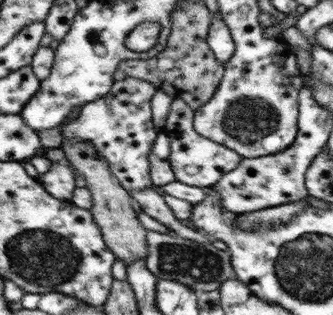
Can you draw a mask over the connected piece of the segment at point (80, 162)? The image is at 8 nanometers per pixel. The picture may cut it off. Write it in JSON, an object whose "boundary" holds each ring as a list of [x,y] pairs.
{"boundary":[[[65,138],[60,145],[64,151],[66,161],[68,161],[73,170],[81,173],[85,178],[85,188],[91,191],[93,199],[90,208],[93,220],[101,229],[104,243],[110,254],[117,259],[123,260],[129,265],[133,260],[143,258],[147,255],[147,233],[142,223],[137,219],[137,214],[131,205],[130,193],[121,187],[119,181],[111,175],[106,159],[100,156],[96,147],[91,142],[72,141],[71,138]]]}

